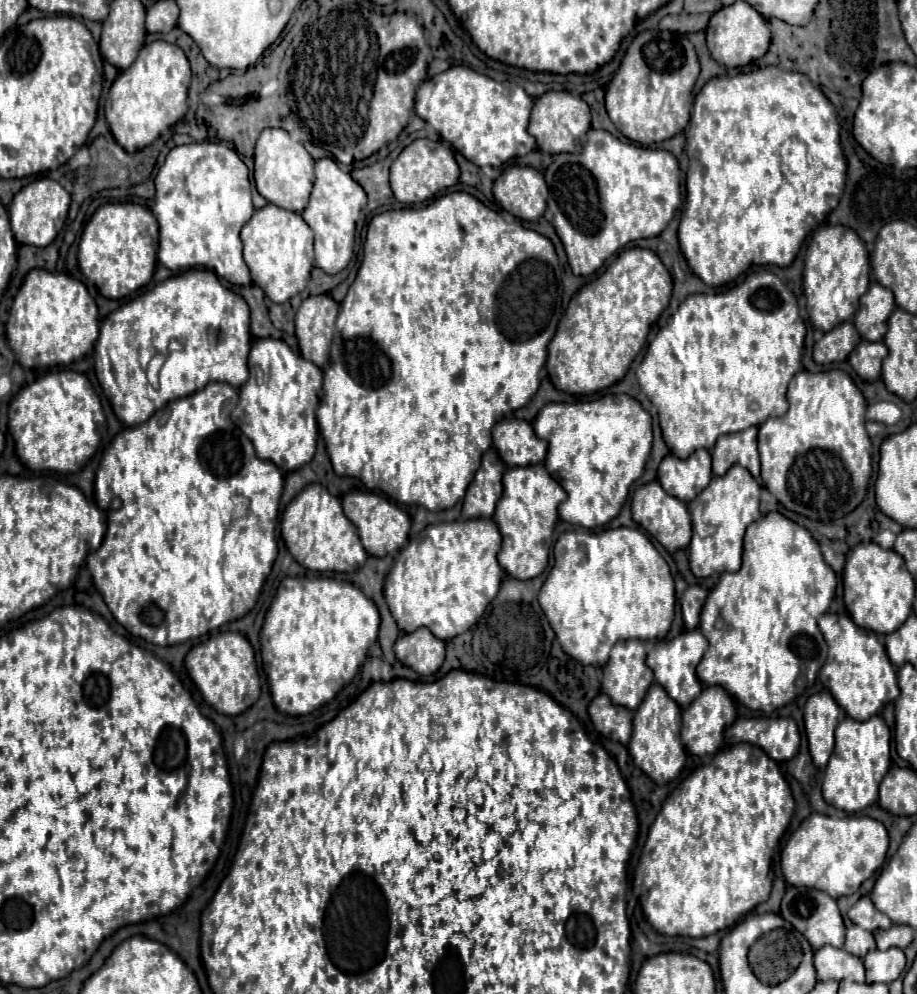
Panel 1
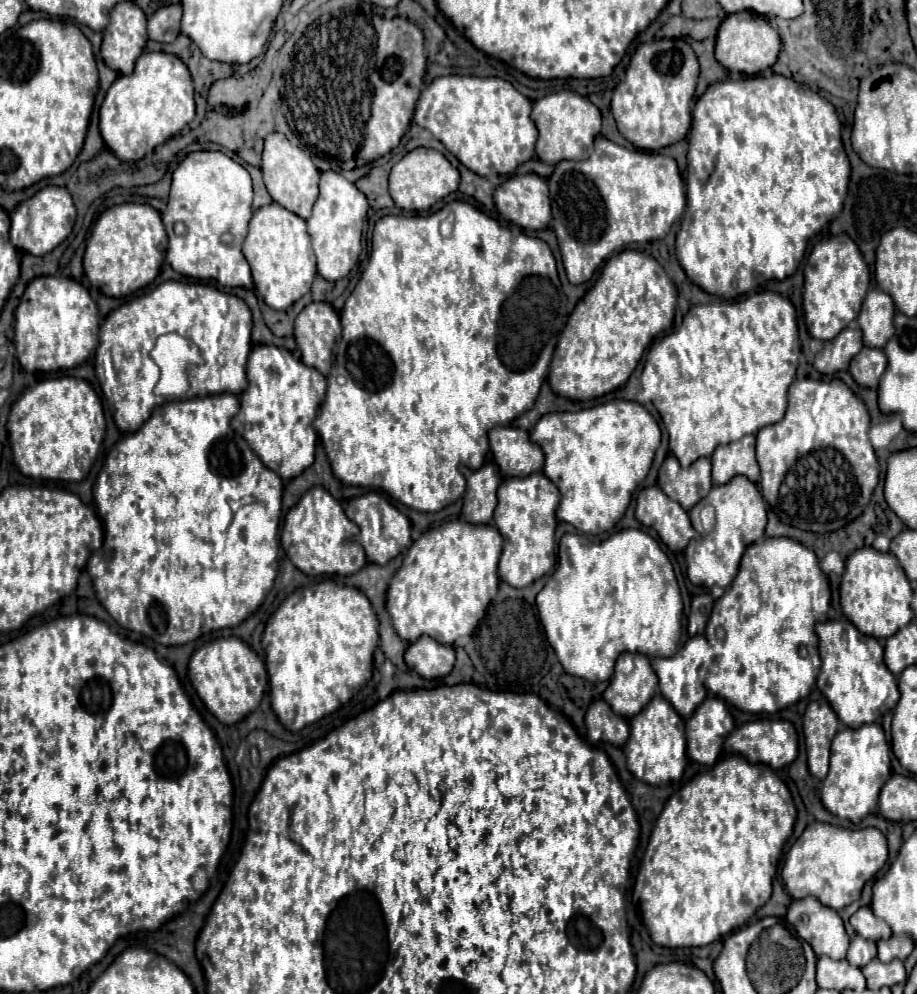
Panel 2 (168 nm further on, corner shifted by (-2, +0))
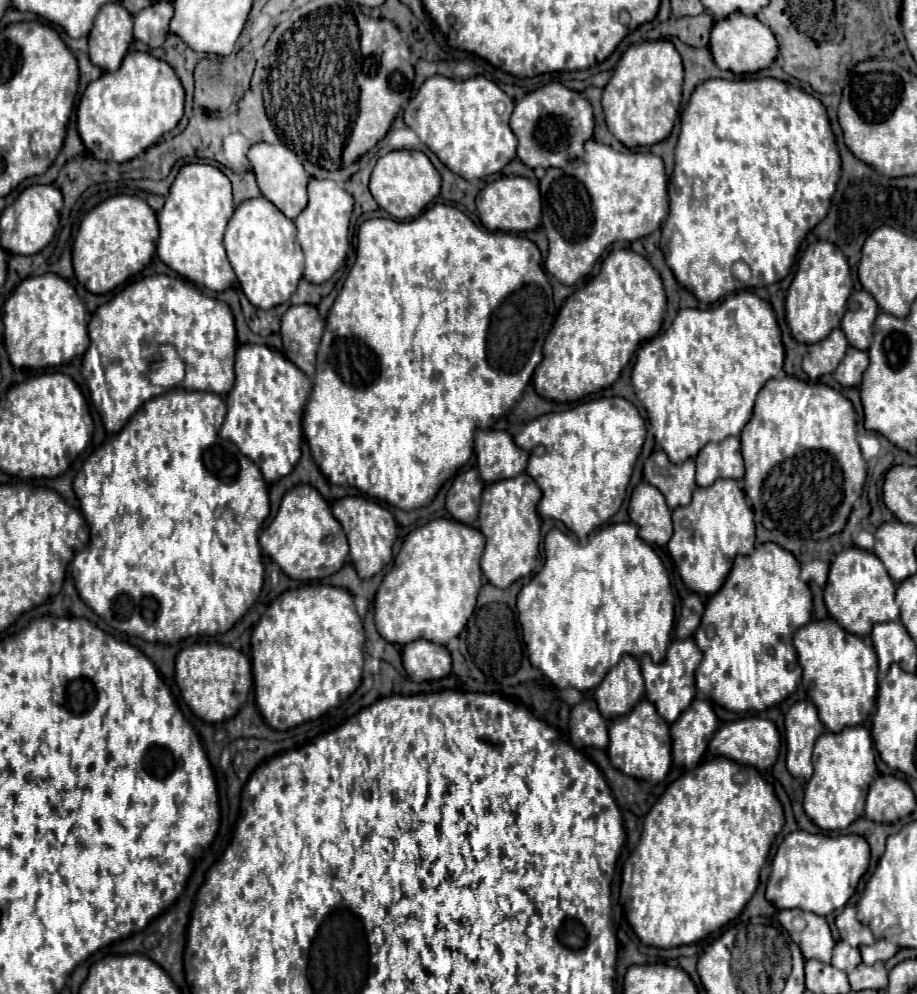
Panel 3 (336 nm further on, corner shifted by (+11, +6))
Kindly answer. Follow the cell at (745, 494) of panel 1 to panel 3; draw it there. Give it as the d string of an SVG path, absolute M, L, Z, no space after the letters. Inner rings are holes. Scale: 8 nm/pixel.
M717 479L711 487L697 487L687 507L673 511L675 533L667 545L679 575L689 591L713 595L721 589L737 553L749 555L755 547L755 521L751 505L735 479Z

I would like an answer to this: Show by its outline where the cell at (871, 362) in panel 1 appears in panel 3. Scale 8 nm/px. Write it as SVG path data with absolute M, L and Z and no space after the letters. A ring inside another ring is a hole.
M855 347L847 349L847 355L835 369L833 377L843 385L843 387L859 387L861 385L861 375L869 365L869 355L865 351L859 351Z

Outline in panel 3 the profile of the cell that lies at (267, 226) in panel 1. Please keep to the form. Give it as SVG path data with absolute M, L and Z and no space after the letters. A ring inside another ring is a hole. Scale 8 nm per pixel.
M265 197L241 203L225 231L227 259L239 279L245 297L259 309L285 303L303 277L303 253L297 245L297 227Z

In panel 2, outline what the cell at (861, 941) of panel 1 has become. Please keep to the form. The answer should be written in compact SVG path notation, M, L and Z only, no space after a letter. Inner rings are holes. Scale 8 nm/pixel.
M856 935L850 943L850 949L848 949L850 965L864 967L874 957L876 957L876 943L874 941L864 941L860 935Z

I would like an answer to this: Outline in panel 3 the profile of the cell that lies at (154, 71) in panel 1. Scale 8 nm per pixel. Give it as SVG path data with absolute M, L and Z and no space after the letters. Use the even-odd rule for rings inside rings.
M129 51L121 67L91 81L77 107L77 131L83 145L101 161L123 163L151 147L183 117L183 85L167 63L145 51Z

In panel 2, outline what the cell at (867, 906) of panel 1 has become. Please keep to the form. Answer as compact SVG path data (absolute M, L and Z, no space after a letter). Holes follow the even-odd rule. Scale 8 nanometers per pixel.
M860 907L852 917L850 917L850 925L854 927L854 931L870 941L880 941L880 939L888 939L892 937L892 931L888 927L888 923L884 919L878 919L870 907Z

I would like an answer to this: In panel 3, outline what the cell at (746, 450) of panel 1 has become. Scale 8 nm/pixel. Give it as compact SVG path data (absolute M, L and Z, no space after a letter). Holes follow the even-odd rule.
M727 437L721 443L707 443L695 457L695 463L699 487L709 487L715 479L721 477L741 481L745 475L737 437Z

